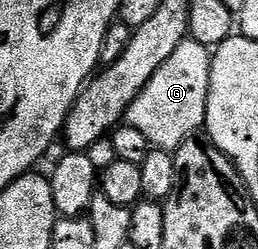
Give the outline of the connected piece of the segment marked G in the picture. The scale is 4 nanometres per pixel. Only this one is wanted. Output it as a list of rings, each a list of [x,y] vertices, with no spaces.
[[[194,39],[182,42],[132,101],[125,113],[127,124],[141,131],[153,148],[174,151],[203,128],[209,99],[211,54],[209,46]]]

